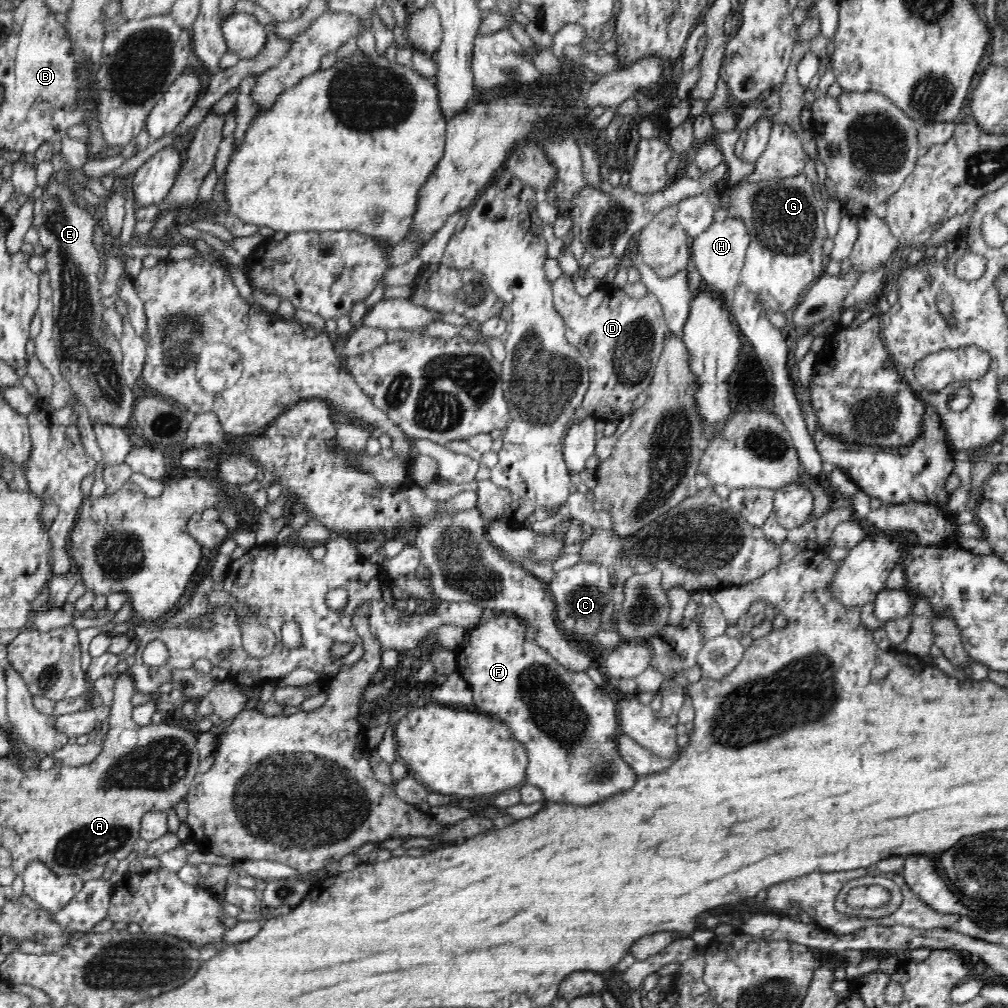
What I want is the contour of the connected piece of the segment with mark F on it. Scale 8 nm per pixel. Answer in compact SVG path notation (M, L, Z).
M498 613L495 617L489 618L482 624L478 623L472 628L469 628L465 633L462 642L454 650L456 659L456 670L462 674L462 678L466 680L466 683L472 690L474 695L474 706L477 712L482 714L488 714L492 718L500 718L501 722L504 722L509 728L510 732L517 738L519 742L526 748L529 764L526 766L526 774L524 783L537 786L543 792L544 802L566 802L566 804L576 804L576 806L590 806L590 804L596 804L596 802L602 802L604 798L610 798L622 790L630 790L630 786L634 786L636 782L637 773L630 765L628 765L619 754L618 749L618 736L619 732L618 723L618 706L616 702L610 698L610 694L602 692L602 689L598 688L596 682L590 679L590 676L586 671L574 672L568 670L565 666L562 666L559 662L556 662L548 651L541 646L538 646L536 642L528 642L524 639L526 636L527 627L521 618L509 613Z

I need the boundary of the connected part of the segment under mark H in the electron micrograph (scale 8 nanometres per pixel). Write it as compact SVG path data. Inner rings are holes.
M728 216L721 224L713 224L696 239L691 240L691 260L696 263L696 269L702 277L701 288L722 296L729 302L734 296L734 290L740 283L741 271L745 264L745 254L750 244L750 235L744 227L740 216Z

